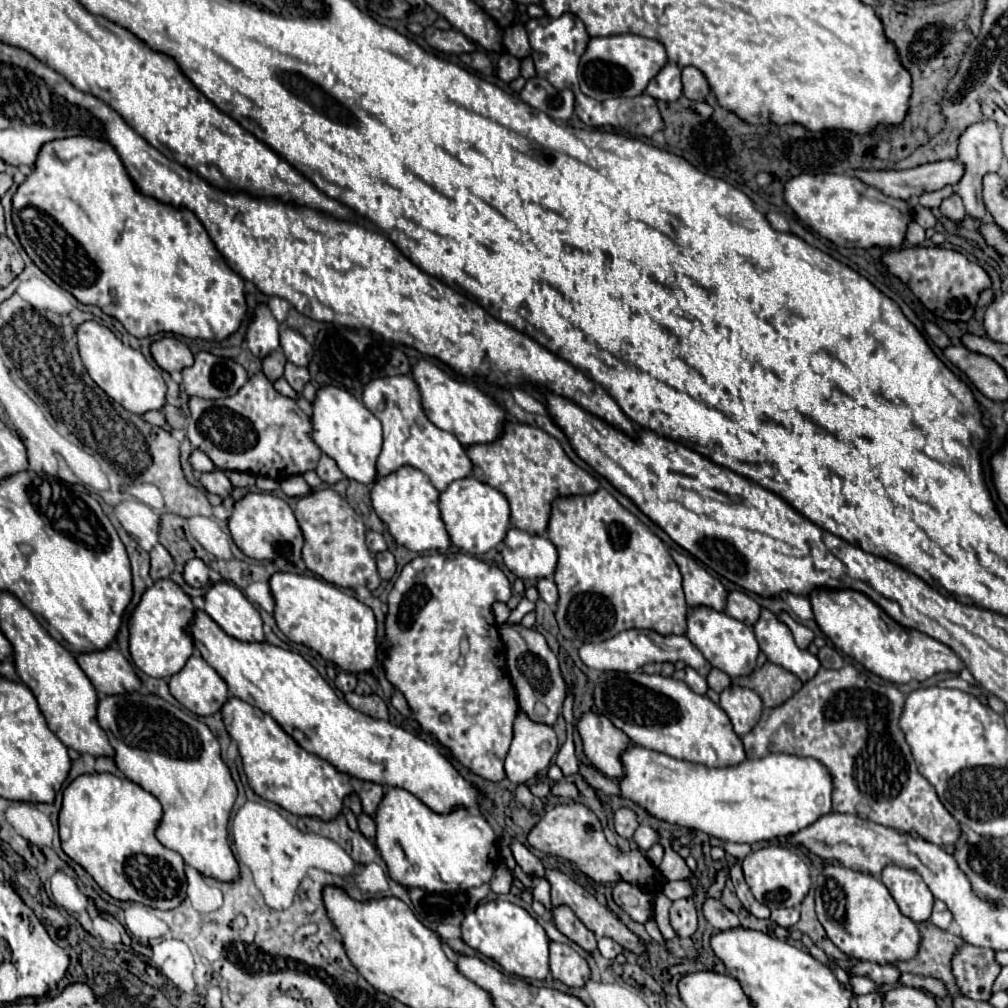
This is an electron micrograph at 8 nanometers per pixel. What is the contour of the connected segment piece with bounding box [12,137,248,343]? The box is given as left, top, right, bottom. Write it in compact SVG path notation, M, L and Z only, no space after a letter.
M68 137L62 141L50 141L40 149L38 155L38 165L32 169L32 175L26 177L26 181L18 187L14 199L12 199L12 221L16 227L16 235L22 243L22 247L26 249L26 253L30 255L30 259L54 281L58 283L62 289L70 291L80 303L84 305L96 305L100 307L106 315L116 317L124 329L138 337L152 337L156 333L174 333L174 335L184 335L190 339L204 339L204 341L224 341L230 335L234 335L238 331L238 327L242 325L242 321L248 315L248 303L246 303L246 295L244 295L244 279L238 277L222 259L222 255L216 251L214 243L210 241L206 229L202 227L202 223L196 219L196 215L188 209L178 211L178 207L172 205L164 205L152 197L146 197L142 193L136 191L134 183L130 181L120 157L116 155L116 151L98 139L90 139L90 137Z

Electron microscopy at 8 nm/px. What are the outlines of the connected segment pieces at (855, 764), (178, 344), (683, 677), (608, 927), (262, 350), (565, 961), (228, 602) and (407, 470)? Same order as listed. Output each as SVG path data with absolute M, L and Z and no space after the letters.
M854 665L842 669L820 669L802 689L778 707L766 707L756 727L742 737L748 759L764 757L766 753L794 753L804 757L820 759L834 777L834 811L854 813L864 819L872 819L882 825L890 825L910 833L914 837L926 837L936 845L950 847L960 837L956 819L944 809L934 787L926 777L920 775L912 757L910 745L906 743L904 731L900 729L900 717L904 713L904 693L894 685L874 683L868 675L858 671Z
M164 337L150 347L154 361L168 373L172 371L182 371L190 365L194 365L194 355L192 351L176 337Z
M686 667L684 671L676 671L676 673L674 673L674 677L676 677L676 679L680 679L680 681L684 681L684 683L694 691L694 693L706 695L706 691L708 691L706 679L704 679L702 675L698 675L692 667Z
M548 869L548 871L546 871L546 879L548 879L550 885L552 885L552 905L562 905L562 903L566 903L568 907L572 907L572 911L578 915L578 919L580 919L596 937L610 937L610 939L614 939L618 945L622 945L624 949L628 949L628 951L632 951L632 953L636 953L636 955L644 955L644 953L646 953L644 941L642 941L636 933L632 933L610 909L606 909L604 905L600 905L594 895L590 895L584 887L580 887L578 883L574 883L568 875L564 875L562 871L556 871L556 869Z
M260 305L256 309L256 317L250 323L248 335L246 335L246 343L248 343L250 351L254 353L254 357L264 359L280 347L280 329L278 327L280 327L280 323L272 317L268 305Z
M550 943L550 973L568 987L584 987L590 979L588 963L564 943Z
M216 583L204 597L204 611L220 625L224 633L244 643L262 643L260 611L244 597L244 593L230 583Z
M410 465L398 469L392 475L378 477L376 483L372 485L372 507L374 507L376 515L384 521L384 525L388 527L388 531L396 539L396 543L400 543L406 549L416 551L416 553L446 551L450 547L450 535L448 535L446 525L440 515L438 497L440 497L440 493L430 483L430 479L422 471L418 471Z

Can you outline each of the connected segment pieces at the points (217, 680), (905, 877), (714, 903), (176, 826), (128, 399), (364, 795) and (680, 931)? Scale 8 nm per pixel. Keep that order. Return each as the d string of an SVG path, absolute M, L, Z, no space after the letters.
M194 653L184 669L170 679L170 693L180 705L198 717L218 713L230 697L224 679L202 659L200 653Z
M888 865L882 871L882 883L888 887L902 915L910 917L914 923L924 923L930 919L934 895L930 893L922 877L918 877L918 873L896 865Z
M706 899L702 905L702 911L704 911L704 917L708 919L708 923L716 931L730 931L730 929L740 927L738 917L730 909L726 909L718 899Z
M144 691L104 697L98 703L98 723L110 737L118 769L162 803L164 817L158 827L158 841L180 853L186 865L204 877L236 881L240 867L230 849L228 821L238 789L210 729L180 707Z
M86 321L78 327L78 349L84 367L92 381L116 403L134 415L144 415L148 411L162 411L166 405L166 383L162 375L146 361L146 357L124 345L110 329L96 321Z
M364 783L362 791L360 791L360 799L362 799L364 813L374 819L374 817L376 817L376 811L378 811L378 805L380 805L382 799L384 799L384 789L382 789L382 785Z
M694 899L674 901L670 907L670 925L680 937L690 937L698 927L698 911Z

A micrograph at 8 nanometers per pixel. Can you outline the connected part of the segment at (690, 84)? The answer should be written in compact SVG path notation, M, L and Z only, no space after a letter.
M696 67L682 69L682 85L684 85L684 95L690 101L702 101L710 93L710 85L708 85L704 73Z

